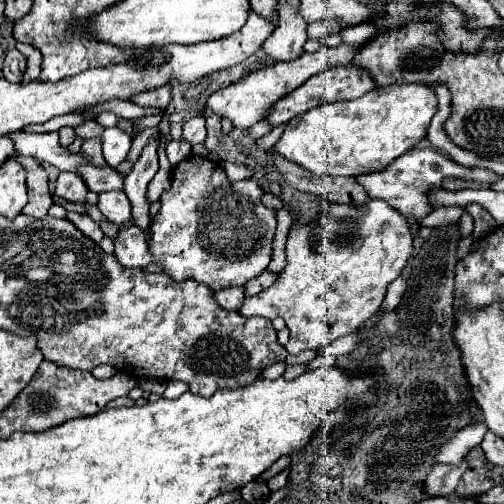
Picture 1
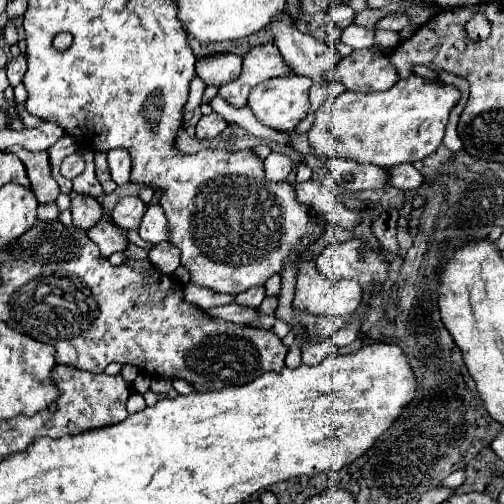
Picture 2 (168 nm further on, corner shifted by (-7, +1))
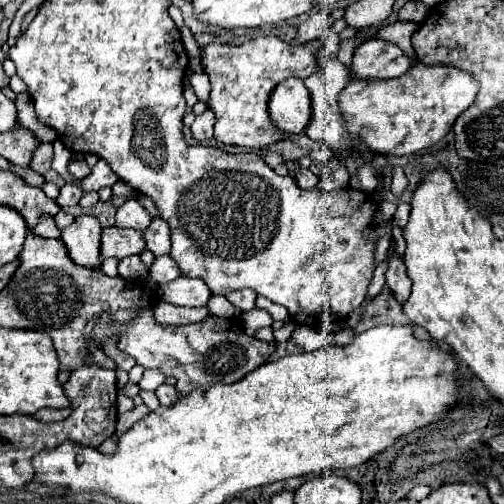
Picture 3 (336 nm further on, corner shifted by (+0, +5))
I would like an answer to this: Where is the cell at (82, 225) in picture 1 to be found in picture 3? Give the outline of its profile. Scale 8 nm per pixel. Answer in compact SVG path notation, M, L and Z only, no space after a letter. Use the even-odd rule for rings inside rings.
M103 228L101 234L101 258L125 258L131 254L141 254L145 248L143 234L133 228Z

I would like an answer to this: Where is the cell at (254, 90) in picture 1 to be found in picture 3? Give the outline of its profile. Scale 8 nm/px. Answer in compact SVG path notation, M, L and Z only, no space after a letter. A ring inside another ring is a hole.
M287 78L269 96L269 116L279 130L301 134L311 118L311 98L301 78Z

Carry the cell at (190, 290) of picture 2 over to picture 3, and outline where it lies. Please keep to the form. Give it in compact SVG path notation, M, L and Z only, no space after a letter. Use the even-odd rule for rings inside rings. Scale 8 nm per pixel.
M179 276L159 288L159 298L175 306L205 306L211 298L211 290L201 282L201 278Z

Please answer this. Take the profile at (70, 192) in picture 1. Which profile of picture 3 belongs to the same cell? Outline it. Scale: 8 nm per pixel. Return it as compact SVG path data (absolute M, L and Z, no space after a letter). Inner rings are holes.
M77 216L71 226L67 226L61 234L69 256L73 262L99 268L99 244L101 244L101 226L95 216Z

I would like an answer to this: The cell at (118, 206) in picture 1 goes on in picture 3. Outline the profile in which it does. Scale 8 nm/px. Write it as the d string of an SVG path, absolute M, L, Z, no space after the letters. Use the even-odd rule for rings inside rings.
M129 198L125 200L125 204L121 204L117 208L115 214L115 226L119 228L135 228L135 230L145 230L151 222L151 216L147 214L147 210L135 200Z

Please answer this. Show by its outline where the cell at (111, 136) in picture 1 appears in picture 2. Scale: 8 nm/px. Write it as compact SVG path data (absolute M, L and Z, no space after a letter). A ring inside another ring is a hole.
M110 150L108 152L108 168L110 168L110 176L112 180L122 186L128 182L130 178L130 154L126 150Z

